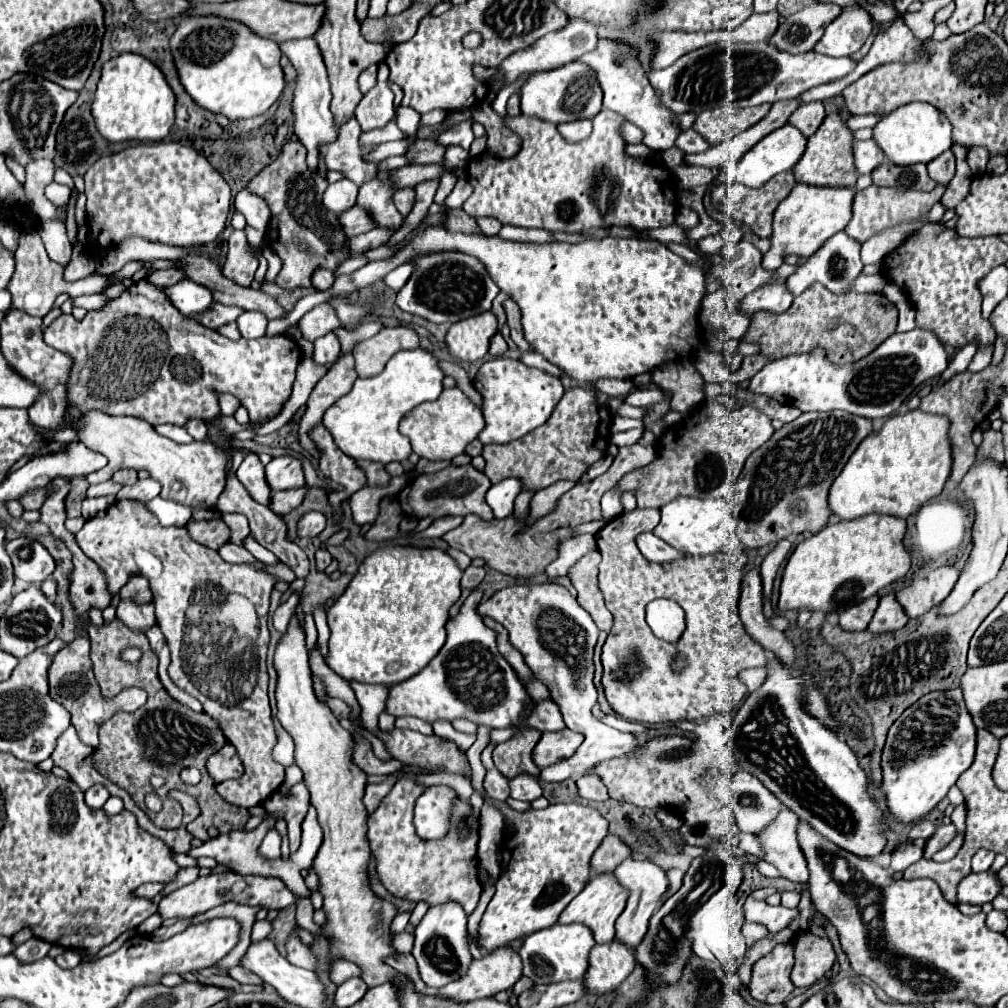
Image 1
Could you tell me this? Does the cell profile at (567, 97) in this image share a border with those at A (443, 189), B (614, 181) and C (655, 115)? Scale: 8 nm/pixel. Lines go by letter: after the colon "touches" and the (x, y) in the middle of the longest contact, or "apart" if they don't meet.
A: apart
B: touches (539, 119)
C: touches (596, 78)

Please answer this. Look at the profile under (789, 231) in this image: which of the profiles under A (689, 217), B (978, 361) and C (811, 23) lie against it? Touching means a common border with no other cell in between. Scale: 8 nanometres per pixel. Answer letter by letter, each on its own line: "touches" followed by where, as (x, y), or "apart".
A: apart
B: apart
C: apart

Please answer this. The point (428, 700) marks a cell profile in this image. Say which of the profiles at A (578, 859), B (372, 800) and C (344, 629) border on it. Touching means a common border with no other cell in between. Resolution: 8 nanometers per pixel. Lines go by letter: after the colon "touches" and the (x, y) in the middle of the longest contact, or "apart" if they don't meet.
A: touches (484, 726)
B: apart
C: touches (431, 658)

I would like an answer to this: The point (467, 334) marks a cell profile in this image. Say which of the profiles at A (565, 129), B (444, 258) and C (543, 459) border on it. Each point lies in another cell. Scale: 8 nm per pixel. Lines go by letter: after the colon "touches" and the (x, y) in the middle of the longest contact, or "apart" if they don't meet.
A: apart
B: touches (471, 316)
C: apart

